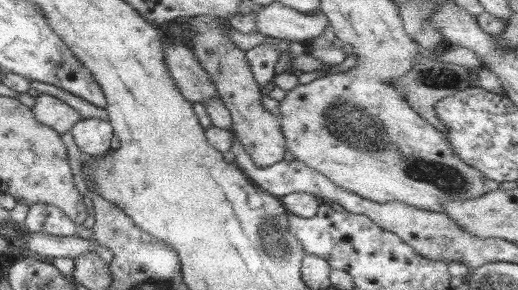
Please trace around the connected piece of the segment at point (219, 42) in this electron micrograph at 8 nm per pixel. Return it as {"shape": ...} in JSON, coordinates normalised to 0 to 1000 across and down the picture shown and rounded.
{"shape":[[[375,55],[357,66],[365,79],[365,93],[376,107],[369,128],[371,169],[380,210],[392,224],[392,234],[402,248],[407,276],[413,283],[417,307],[423,314],[423,338],[432,352],[432,362],[444,386],[448,424],[444,452],[463,483],[463,497],[471,503],[475,528],[483,534],[486,555],[504,579],[515,579],[519,569],[529,569],[539,555],[548,552],[552,534],[552,486],[544,448],[531,397],[517,390],[517,379],[508,366],[508,324],[504,300],[498,293],[494,269],[488,262],[483,238],[473,176],[458,166],[448,138],[438,124],[438,114],[427,90],[429,69],[411,55]]]}

